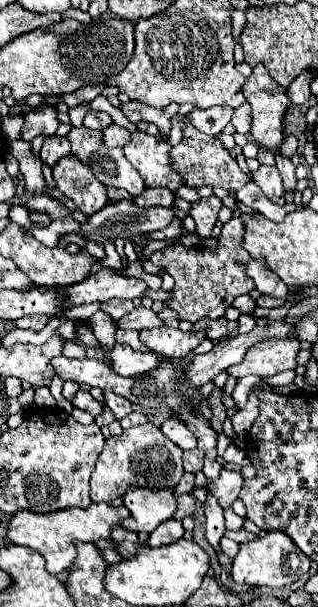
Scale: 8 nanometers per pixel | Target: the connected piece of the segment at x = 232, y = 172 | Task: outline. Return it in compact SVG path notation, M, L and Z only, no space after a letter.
M184 117L184 123L186 123L186 129L184 129L182 141L178 145L174 145L174 149L172 149L172 157L174 157L172 163L174 163L174 169L186 177L186 187L194 189L194 187L206 185L206 187L212 187L212 189L222 187L222 189L228 189L228 191L238 191L240 187L250 183L250 175L242 173L236 159L218 141L218 137L210 137L210 135L204 135L202 131L198 131L198 129L194 129L188 117Z

